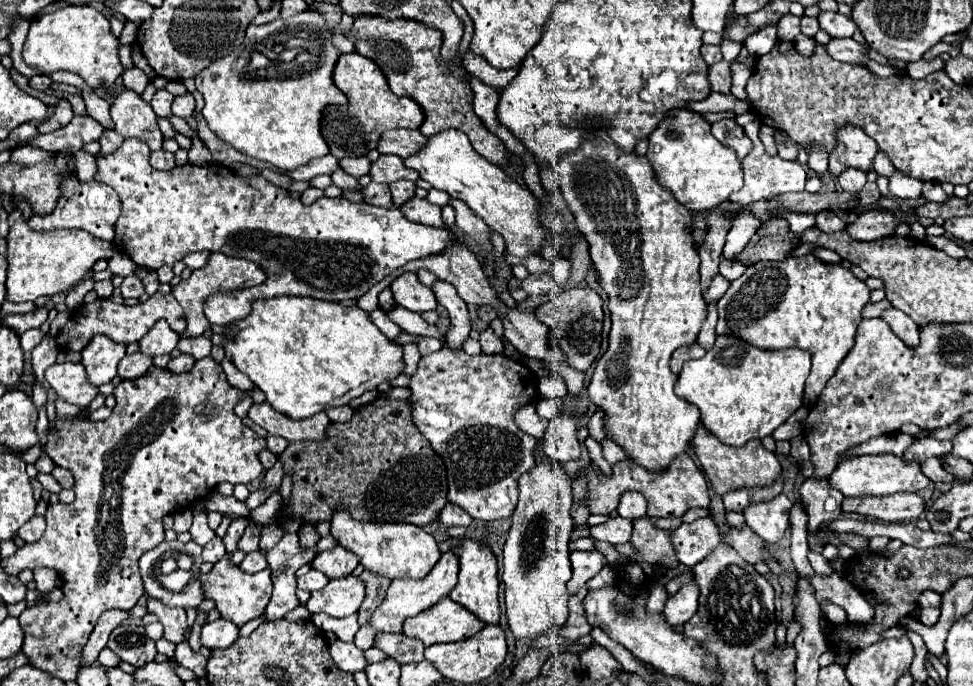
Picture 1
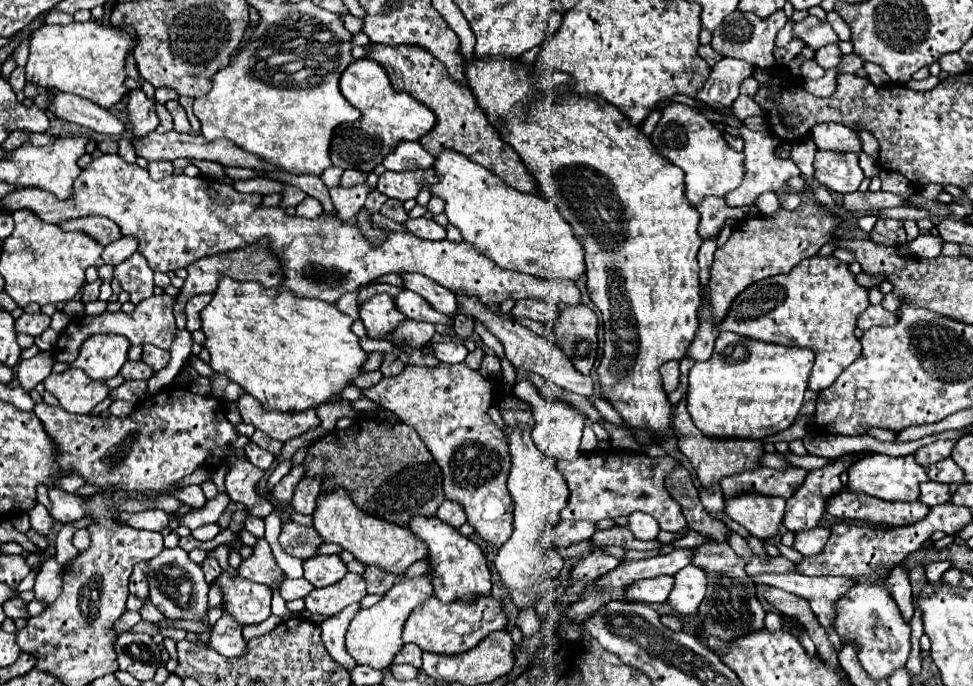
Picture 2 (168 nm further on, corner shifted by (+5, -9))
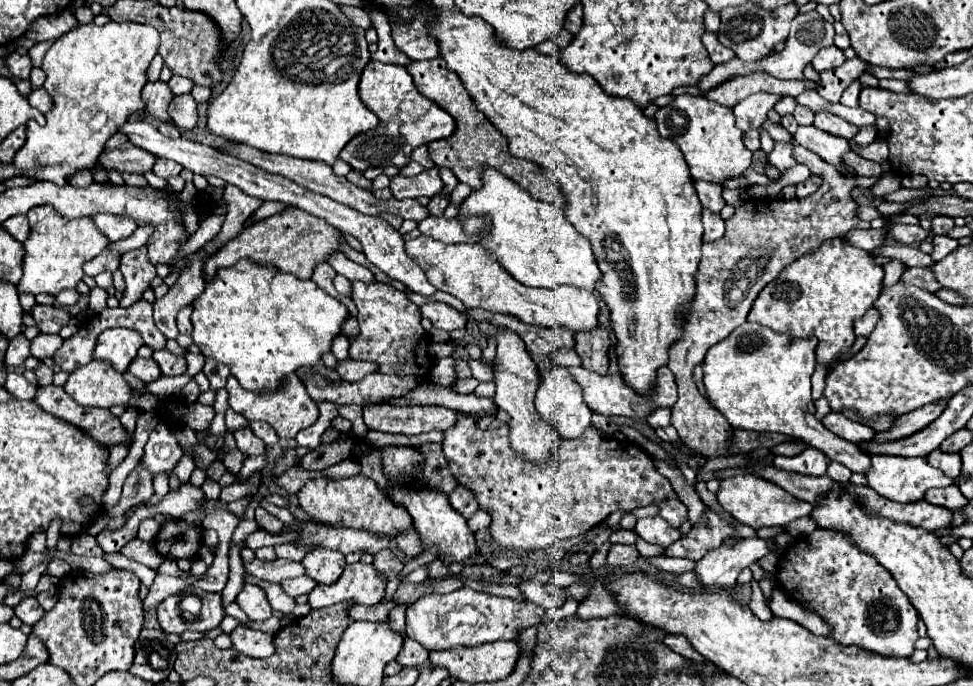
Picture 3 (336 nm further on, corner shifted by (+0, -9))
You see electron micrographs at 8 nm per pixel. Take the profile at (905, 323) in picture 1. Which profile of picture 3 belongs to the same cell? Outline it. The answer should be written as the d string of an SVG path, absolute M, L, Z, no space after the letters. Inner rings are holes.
M867 309L863 317L859 317L855 323L853 323L853 329L855 329L855 335L861 335L861 337L867 337L873 329L875 329L875 323L879 321L877 317L877 311L875 309Z

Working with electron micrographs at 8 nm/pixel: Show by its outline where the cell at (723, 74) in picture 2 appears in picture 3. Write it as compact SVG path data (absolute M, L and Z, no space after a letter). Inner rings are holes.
M751 73L751 77L735 77L713 91L707 93L713 101L725 105L725 107L735 107L739 101L745 97L765 91L765 93L775 93L775 95L789 95L797 97L803 89L807 89L807 81L781 81L765 73Z

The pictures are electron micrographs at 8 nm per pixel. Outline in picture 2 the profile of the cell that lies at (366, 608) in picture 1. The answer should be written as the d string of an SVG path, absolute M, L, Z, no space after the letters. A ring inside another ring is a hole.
M366 567L364 579L368 583L370 595L384 595L396 583L396 577L390 577L388 573L382 573L382 569L374 569L374 567Z

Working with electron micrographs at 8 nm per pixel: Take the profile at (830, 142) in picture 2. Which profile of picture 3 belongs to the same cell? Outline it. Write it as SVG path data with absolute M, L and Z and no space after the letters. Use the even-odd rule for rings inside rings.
M817 111L813 125L827 131L827 133L831 133L831 135L843 137L843 139L853 139L853 135L859 131L859 127L855 127L853 123L837 117L831 111Z

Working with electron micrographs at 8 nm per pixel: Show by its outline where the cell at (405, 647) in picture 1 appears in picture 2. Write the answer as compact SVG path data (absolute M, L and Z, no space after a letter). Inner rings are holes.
M404 645L398 653L396 653L396 657L394 657L394 663L410 663L410 665L414 665L414 667L422 667L422 651L420 651L420 647L418 645Z

